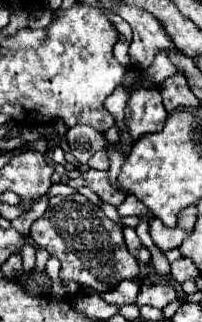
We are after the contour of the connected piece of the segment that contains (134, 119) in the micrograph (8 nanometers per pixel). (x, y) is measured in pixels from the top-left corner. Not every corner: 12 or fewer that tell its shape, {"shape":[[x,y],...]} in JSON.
{"shape":[[154,86],[130,92],[126,128],[134,142],[162,130],[166,116]]}

